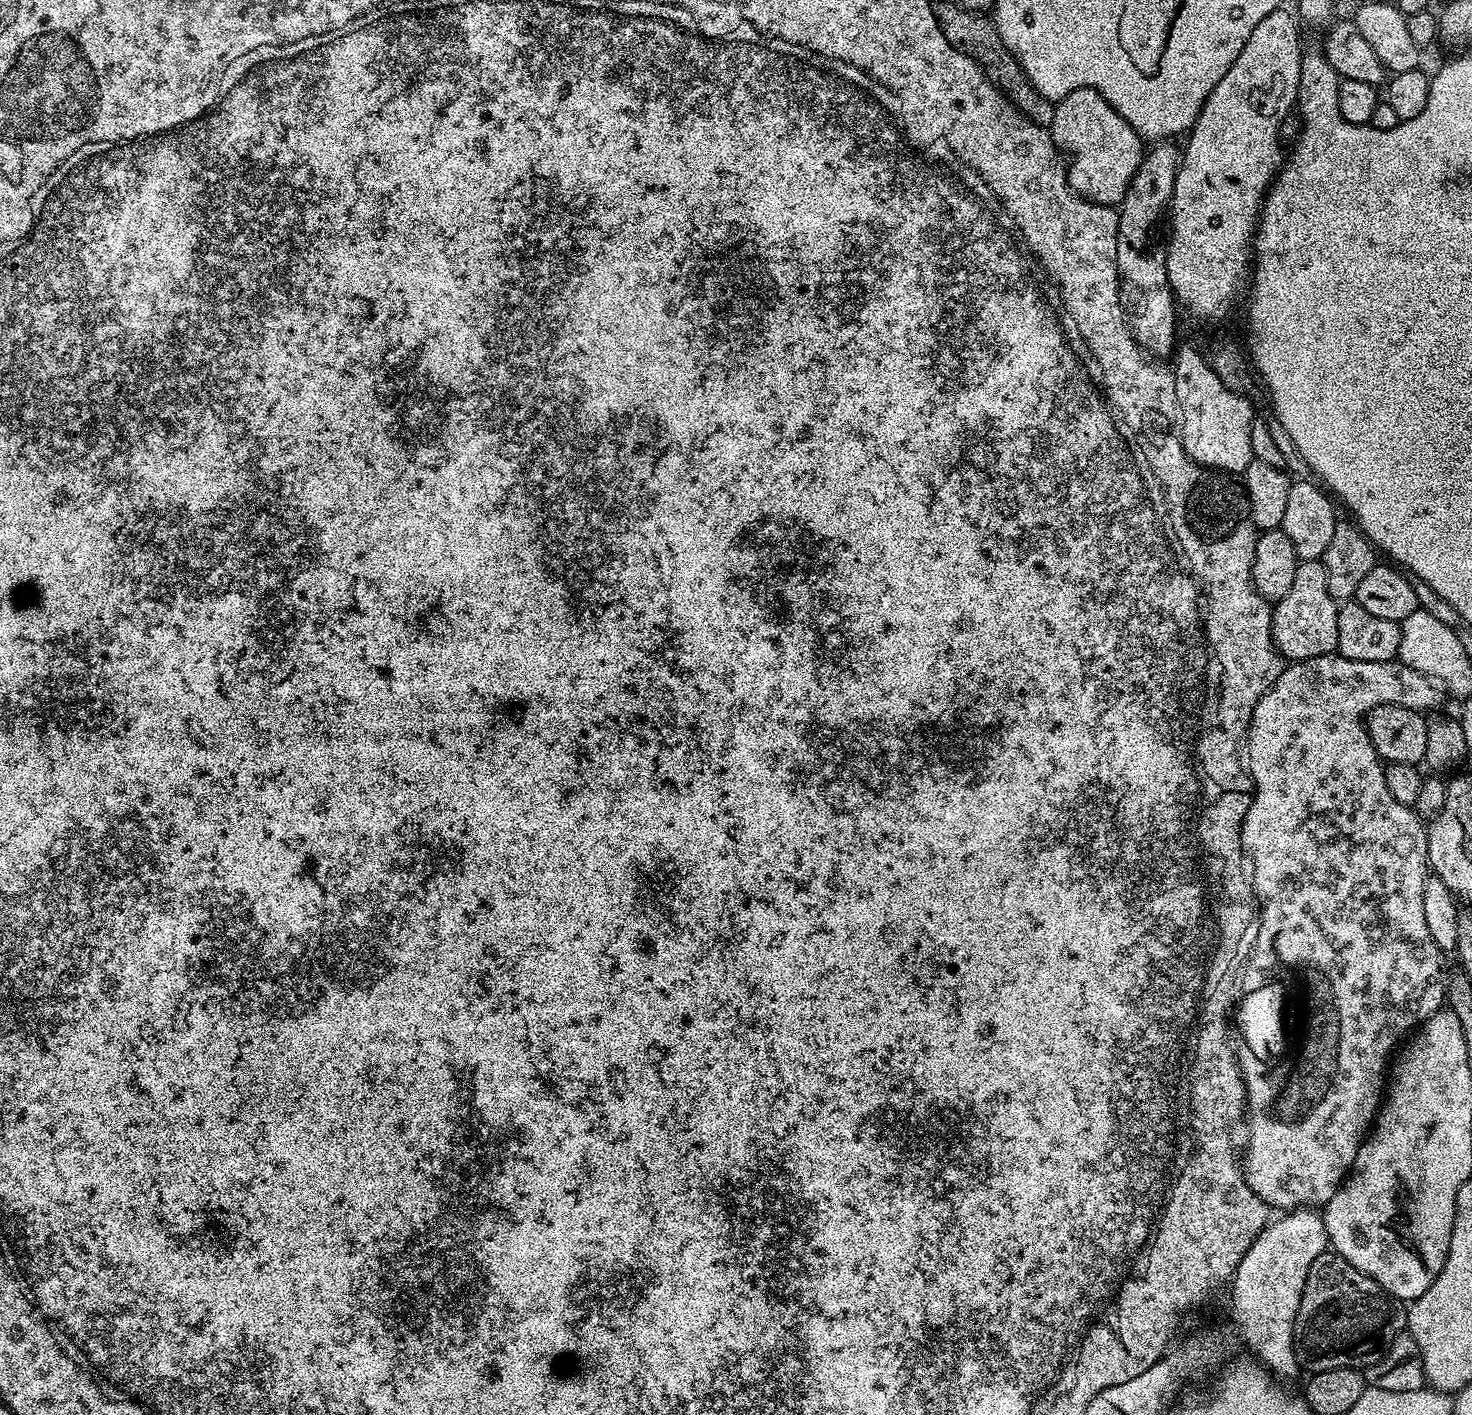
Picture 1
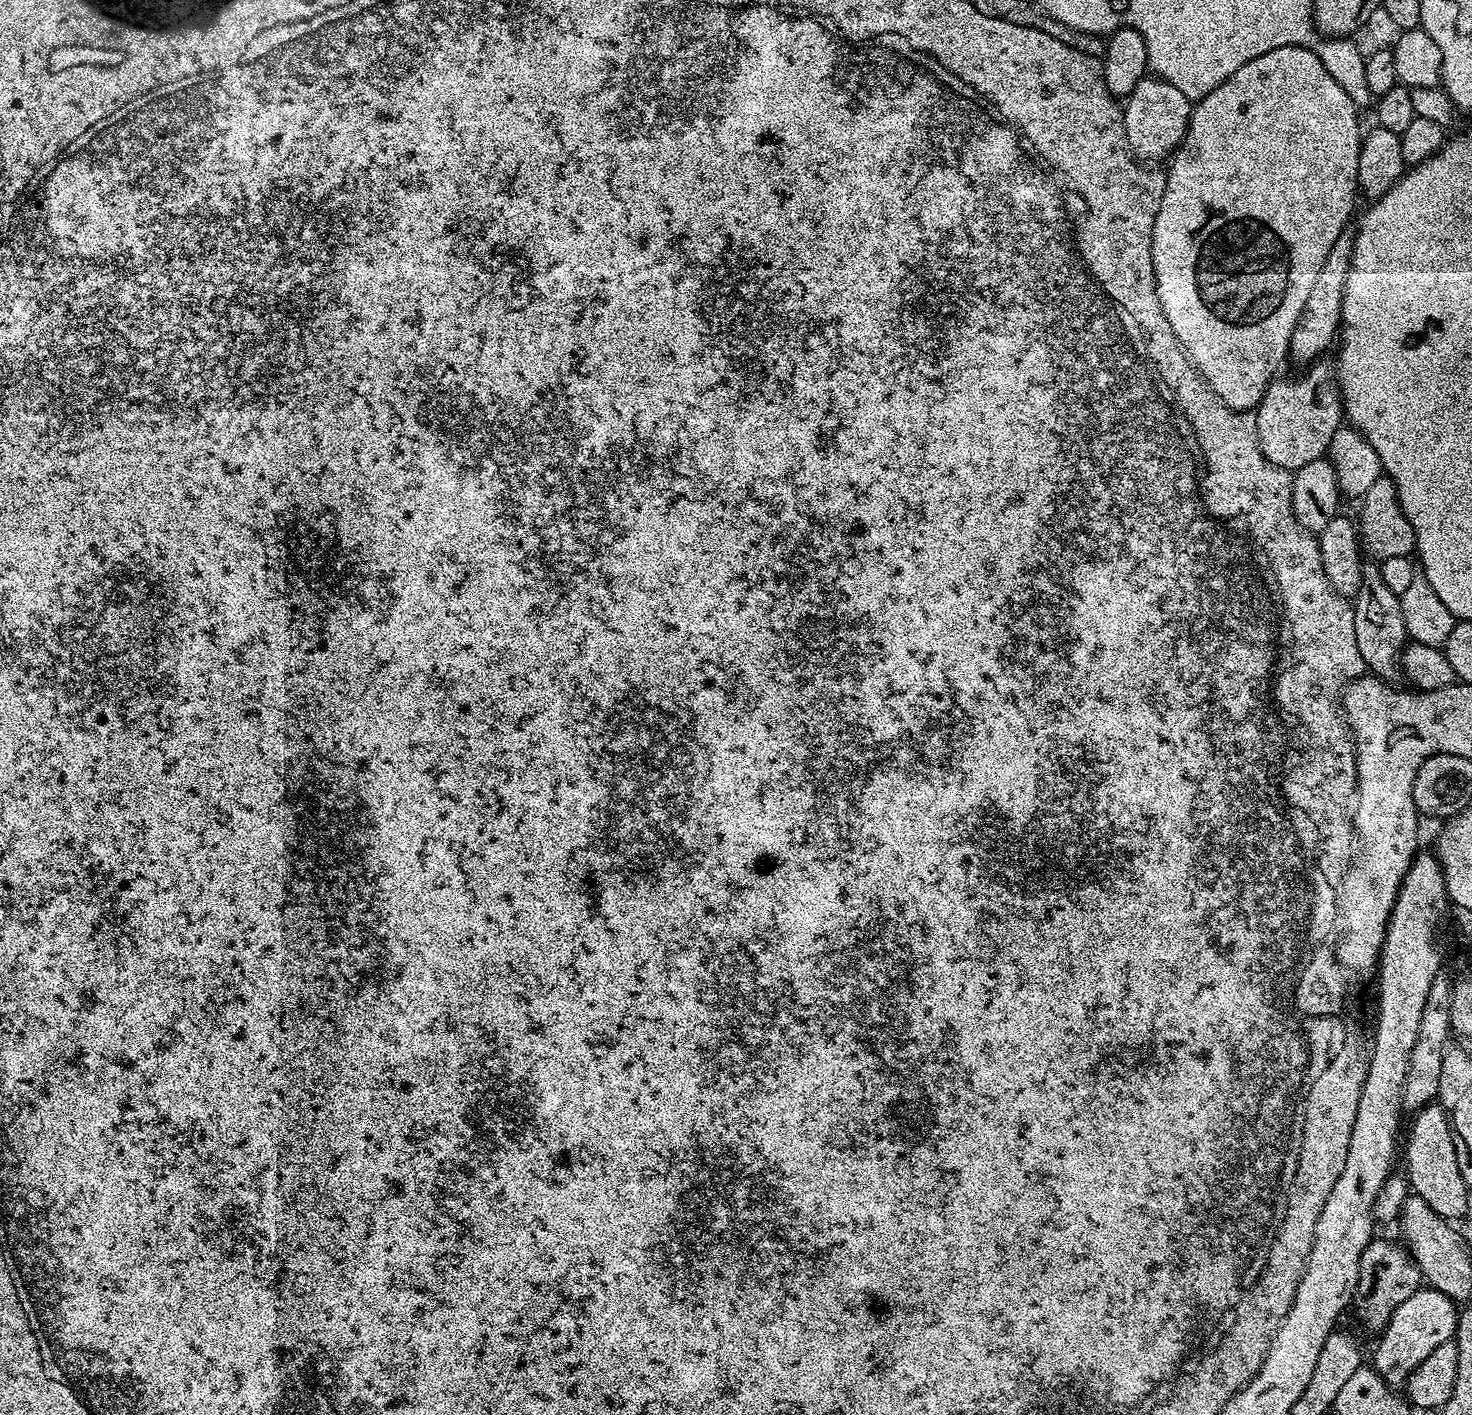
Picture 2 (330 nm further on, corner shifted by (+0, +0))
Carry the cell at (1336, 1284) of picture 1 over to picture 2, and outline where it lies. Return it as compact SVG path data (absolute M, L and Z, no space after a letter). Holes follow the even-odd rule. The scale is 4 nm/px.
M1373 1238L1362 1250L1362 1262L1360 1263L1360 1283L1356 1286L1354 1297L1354 1309L1360 1324L1369 1328L1373 1334L1379 1333L1388 1325L1388 1320L1422 1286L1420 1268L1412 1260L1403 1243L1392 1240L1380 1240Z

